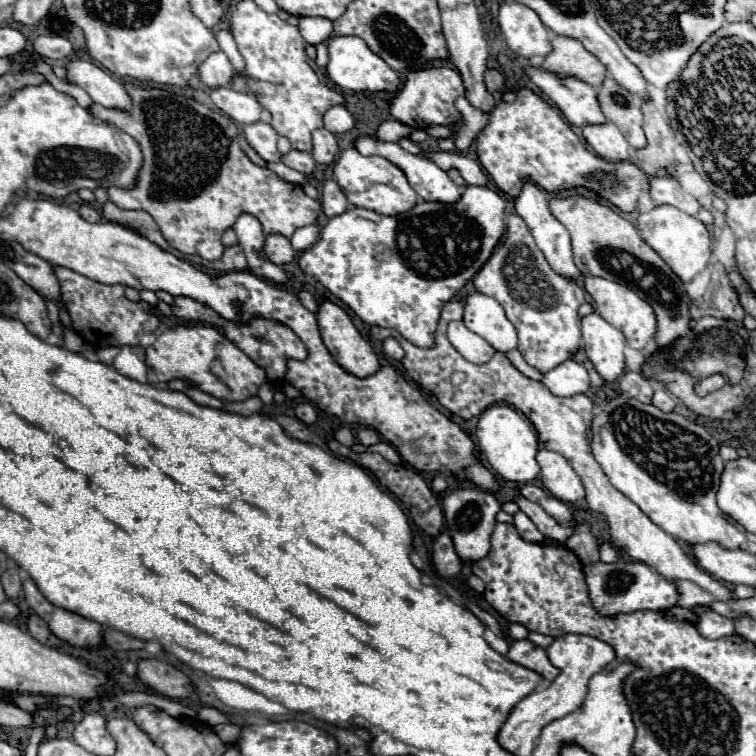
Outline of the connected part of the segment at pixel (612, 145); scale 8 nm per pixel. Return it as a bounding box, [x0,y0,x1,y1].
[581,123,629,161]

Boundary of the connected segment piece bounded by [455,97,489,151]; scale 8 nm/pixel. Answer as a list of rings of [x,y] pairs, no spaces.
[[[459,97],[455,107],[463,117],[463,125],[455,135],[455,147],[459,151],[467,151],[475,135],[481,131],[481,127],[485,127],[485,123],[489,123],[489,119],[487,115],[481,115],[481,111],[477,111],[465,97]]]

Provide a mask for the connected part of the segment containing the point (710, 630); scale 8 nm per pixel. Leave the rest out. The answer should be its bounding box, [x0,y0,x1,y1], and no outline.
[695,611,735,639]

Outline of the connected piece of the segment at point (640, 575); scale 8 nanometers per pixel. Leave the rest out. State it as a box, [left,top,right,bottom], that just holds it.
[585,561,677,617]

